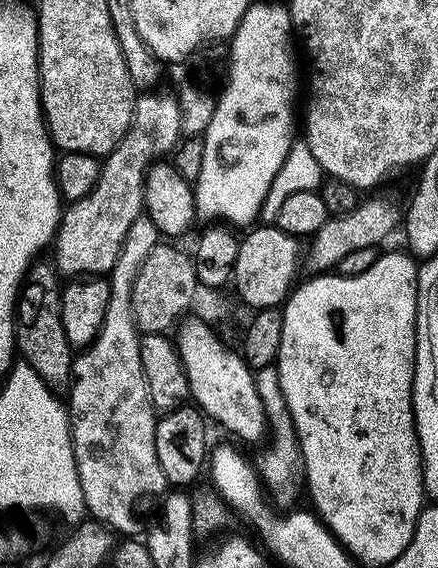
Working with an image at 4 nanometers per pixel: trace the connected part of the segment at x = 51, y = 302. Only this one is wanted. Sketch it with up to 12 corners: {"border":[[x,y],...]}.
{"border":[[29,267],[16,296],[16,351],[54,394],[72,385],[62,279]]}

